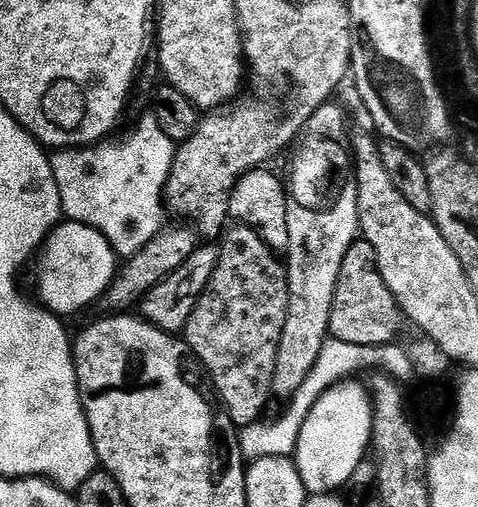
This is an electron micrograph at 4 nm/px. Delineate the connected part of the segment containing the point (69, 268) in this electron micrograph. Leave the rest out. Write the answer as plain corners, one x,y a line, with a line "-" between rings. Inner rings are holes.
76,220
60,223
41,250
39,264
39,296
43,306
60,318
87,308
99,295
106,293
117,277
117,253
97,230

